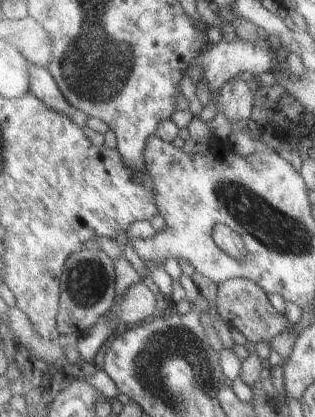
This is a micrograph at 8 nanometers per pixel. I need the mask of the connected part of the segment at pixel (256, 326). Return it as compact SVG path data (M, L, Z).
M230 278L221 281L216 285L214 303L219 319L224 321L230 329L234 327L240 331L247 341L252 341L255 344L260 341L270 344L273 337L281 332L291 330L294 325L272 308L265 291L247 279Z

